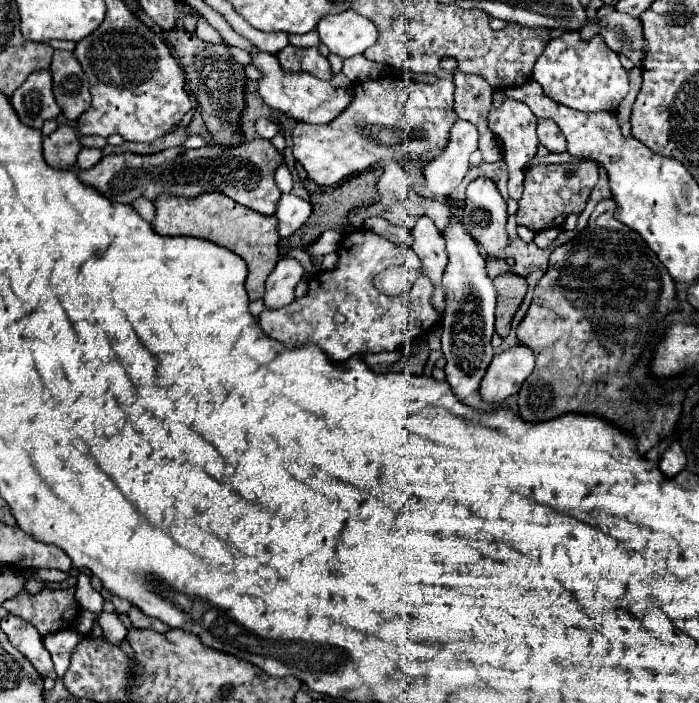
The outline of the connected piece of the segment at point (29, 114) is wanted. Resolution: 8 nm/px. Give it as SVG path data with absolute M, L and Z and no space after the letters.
M51 70L31 72L27 80L13 92L11 104L21 122L33 128L41 128L45 120L57 118L61 114L61 108L53 96Z

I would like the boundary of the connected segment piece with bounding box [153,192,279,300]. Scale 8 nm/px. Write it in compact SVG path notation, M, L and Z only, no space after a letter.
M203 194L195 200L179 200L177 196L161 196L155 200L157 216L153 220L155 232L163 236L195 236L211 240L219 246L225 246L227 250L235 252L247 262L249 276L245 282L245 288L249 292L251 300L257 300L265 294L265 280L275 268L279 260L279 220L275 216L263 216L251 208L243 208L241 204L235 204L231 198L223 194Z

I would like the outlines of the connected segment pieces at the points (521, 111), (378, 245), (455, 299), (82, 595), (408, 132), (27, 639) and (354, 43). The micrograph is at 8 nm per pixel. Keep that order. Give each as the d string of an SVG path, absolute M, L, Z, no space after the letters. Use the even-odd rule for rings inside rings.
M505 98L503 108L493 108L489 110L489 128L493 134L499 136L501 146L503 146L503 160L509 168L509 196L511 198L519 198L519 194L523 192L523 178L525 178L525 170L527 164L537 156L537 148L539 148L539 138L535 134L537 128L537 116L529 110L527 104Z
M353 232L339 244L337 268L321 272L309 282L309 290L303 298L293 300L283 308L263 308L259 314L261 328L283 344L313 342L333 360L343 362L355 354L399 350L409 340L415 340L429 332L439 322L439 310L433 308L433 284L423 272L419 256L405 246L393 244L387 238L373 232ZM407 266L417 270L417 280L409 294L385 296L373 286L373 278L391 268Z
M449 200L447 208L451 212L449 224L443 238L447 240L449 264L443 274L443 292L445 292L445 312L443 312L443 354L447 360L445 374L453 392L463 400L475 390L483 380L483 374L493 358L491 336L495 332L495 284L487 274L485 258L477 250L477 242L465 232L457 212L463 206L457 200Z
M79 574L79 578L77 578L77 588L79 588L77 600L79 600L81 608L85 608L85 610L89 610L89 612L95 612L95 614L103 612L103 596L101 596L101 594L91 586L91 582L85 580L81 574Z
M381 76L377 80L359 82L353 86L353 98L349 106L333 122L323 126L301 124L301 122L295 124L293 156L303 164L309 178L321 186L337 186L343 180L373 168L381 160L395 160L399 164L409 160L413 166L423 170L435 158L435 154L441 154L447 148L451 126L459 120L453 108L453 92L455 84L451 80L437 80L431 84L431 82L397 80Z
M7 614L1 622L1 630L9 636L9 642L21 652L25 654L31 664L35 666L35 670L45 676L49 672L53 672L53 662L51 656L47 652L47 648L43 646L43 638L37 632L37 628L33 624L27 624L23 618L15 616L15 614Z
M355 10L325 16L317 24L317 32L321 42L341 58L363 54L377 40L375 24Z

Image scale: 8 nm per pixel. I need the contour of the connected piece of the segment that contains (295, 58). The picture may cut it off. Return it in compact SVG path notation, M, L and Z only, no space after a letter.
M285 46L283 50L277 52L277 58L281 62L281 66L289 72L309 72L321 80L329 80L331 78L331 68L329 68L329 60L325 56L319 54L317 48L297 48L297 46Z

